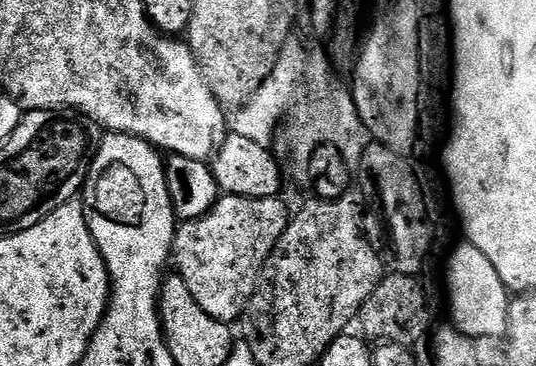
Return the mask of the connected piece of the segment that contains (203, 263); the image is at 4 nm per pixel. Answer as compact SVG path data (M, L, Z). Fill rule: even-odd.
M222 195L213 204L213 208L204 212L201 216L194 220L186 220L173 233L173 247L171 249L171 264L174 264L175 274L182 279L182 285L190 294L190 298L199 306L199 310L203 310L203 314L209 314L211 318L221 321L223 324L232 325L234 321L240 317L250 303L251 297L254 295L255 289L259 284L259 273L265 267L265 261L269 259L269 255L273 252L273 247L279 242L281 235L287 230L291 219L291 208L281 201L281 198L272 196L271 198L243 198L242 196L226 196Z

